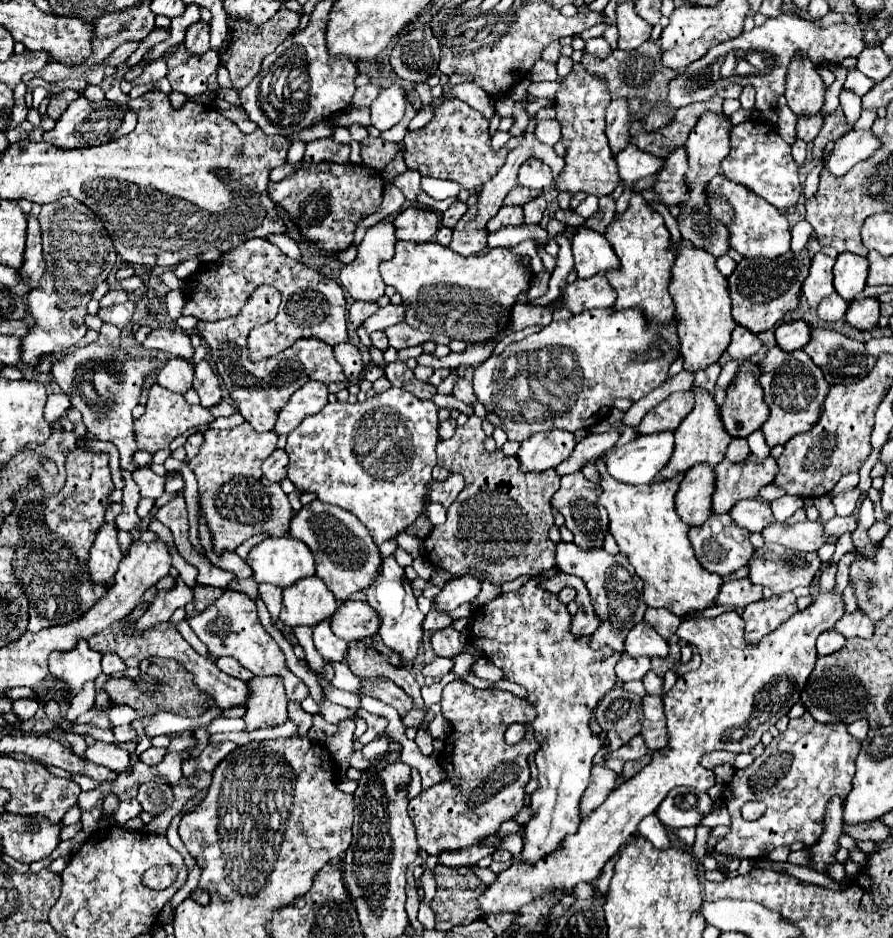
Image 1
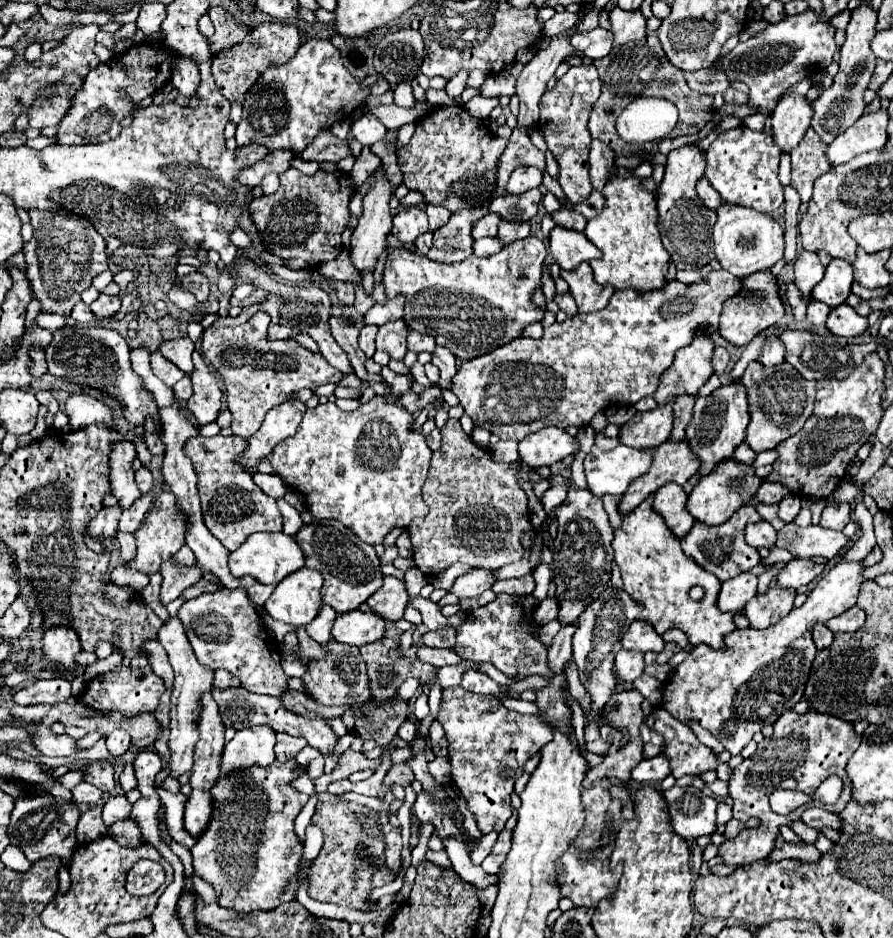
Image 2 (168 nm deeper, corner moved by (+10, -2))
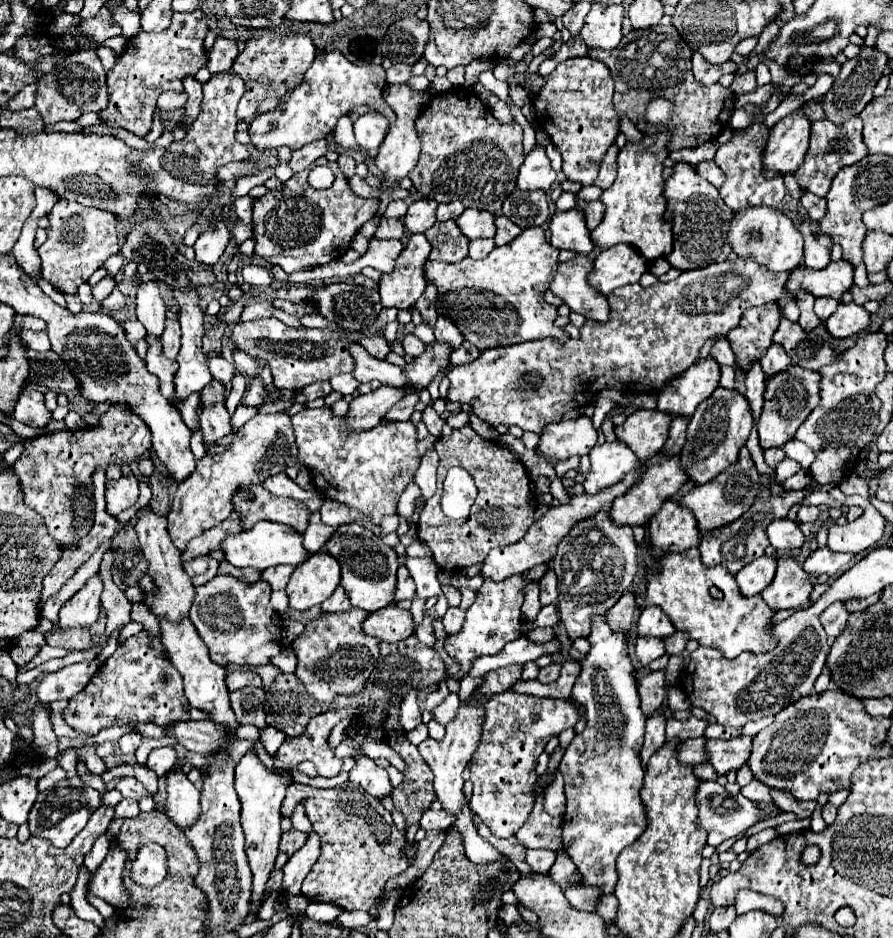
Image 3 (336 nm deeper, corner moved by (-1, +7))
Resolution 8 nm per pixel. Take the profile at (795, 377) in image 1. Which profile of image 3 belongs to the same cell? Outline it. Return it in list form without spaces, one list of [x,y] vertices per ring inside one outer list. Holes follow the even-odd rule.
[[[791,366],[789,370],[765,382],[767,384],[765,404],[763,404],[761,418],[757,420],[759,444],[763,450],[773,448],[773,446],[783,446],[785,442],[795,438],[797,428],[811,414],[811,410],[819,404],[819,378],[821,378],[819,372],[813,372],[801,366]]]

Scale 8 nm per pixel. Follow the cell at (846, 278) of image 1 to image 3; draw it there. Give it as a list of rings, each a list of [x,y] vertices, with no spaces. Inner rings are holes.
[[[845,260],[831,262],[823,270],[809,270],[809,268],[795,268],[789,274],[785,290],[795,300],[799,290],[813,294],[815,298],[829,296],[839,300],[849,288],[853,286],[853,266]]]

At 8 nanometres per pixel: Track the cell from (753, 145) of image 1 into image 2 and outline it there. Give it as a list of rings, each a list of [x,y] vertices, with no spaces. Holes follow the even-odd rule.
[[[746,125],[724,131],[706,151],[706,179],[720,193],[722,201],[772,213],[784,203],[782,183],[778,181],[780,149],[768,133],[756,133]]]

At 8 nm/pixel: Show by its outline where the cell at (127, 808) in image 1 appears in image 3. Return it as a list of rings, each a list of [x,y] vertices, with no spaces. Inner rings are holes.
[[[123,798],[117,806],[115,806],[115,816],[117,818],[131,818],[139,814],[139,804],[135,800],[127,800]]]

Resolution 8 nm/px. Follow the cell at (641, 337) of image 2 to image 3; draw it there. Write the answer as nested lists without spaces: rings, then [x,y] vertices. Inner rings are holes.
[[[737,258],[737,262],[725,260],[723,264],[709,264],[707,268],[683,272],[677,280],[667,284],[657,282],[649,288],[641,288],[641,284],[615,288],[615,292],[607,296],[611,311],[611,320],[607,324],[587,320],[581,328],[581,338],[569,340],[565,346],[555,340],[535,340],[487,349],[475,362],[451,368],[447,374],[451,380],[447,400],[471,404],[475,414],[491,426],[515,424],[541,434],[547,424],[559,422],[567,410],[589,404],[603,388],[615,388],[621,392],[661,392],[669,380],[683,374],[697,360],[705,340],[715,334],[725,336],[739,324],[739,318],[747,308],[779,302],[787,278],[789,272],[771,272],[761,264],[755,264],[751,258]]]

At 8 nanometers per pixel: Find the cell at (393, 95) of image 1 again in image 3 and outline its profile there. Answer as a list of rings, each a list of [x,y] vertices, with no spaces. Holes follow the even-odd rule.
[[[375,110],[359,116],[353,124],[355,138],[363,148],[379,148],[387,134],[387,128],[389,128],[387,118]]]

